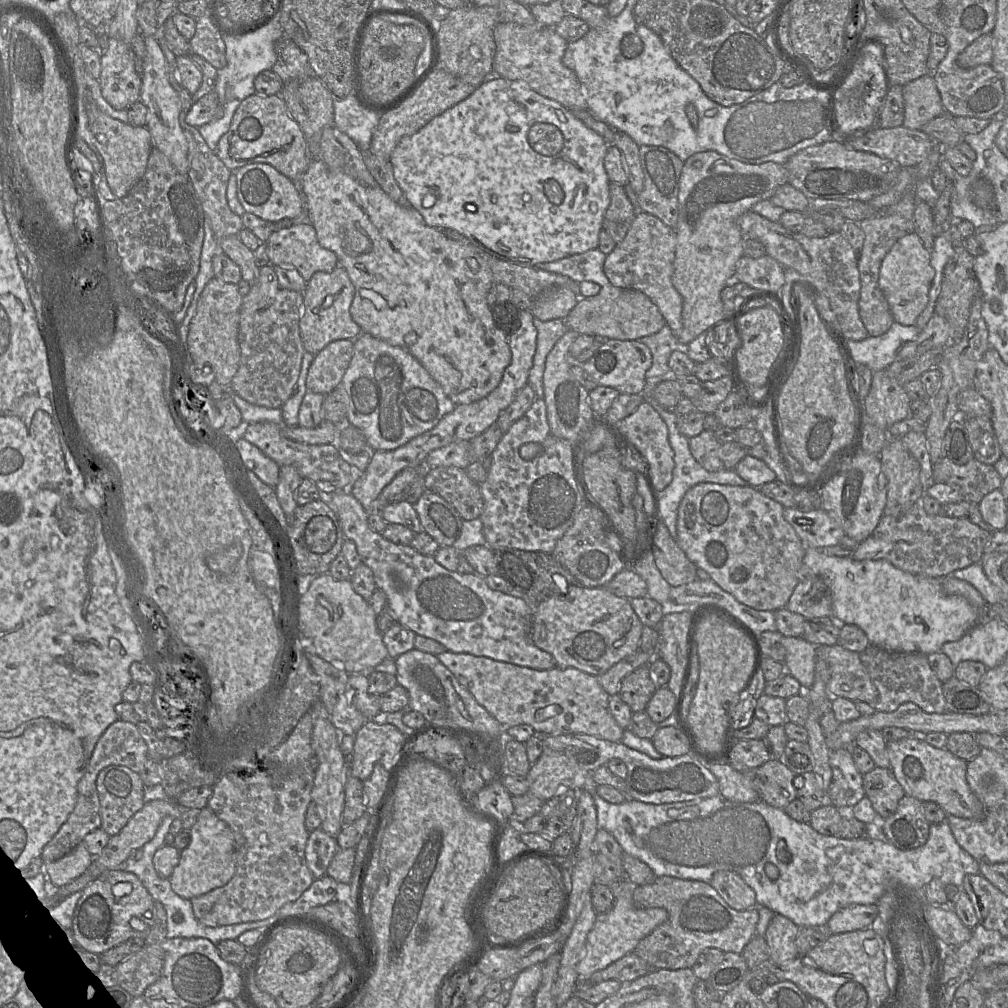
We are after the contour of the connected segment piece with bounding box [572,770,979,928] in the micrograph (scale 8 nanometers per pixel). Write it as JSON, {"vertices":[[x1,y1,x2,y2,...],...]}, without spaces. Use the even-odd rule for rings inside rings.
{"vertices":[[587,770,575,773,572,787,584,789,593,797,598,829,610,832,625,853,646,863,657,877,671,876,710,883,718,871,735,872,754,890,757,906,767,907,775,914,789,918,800,928,827,924,834,913,849,905,876,904,888,892,893,900,921,897,918,893,933,878,938,878,944,885,961,886,965,875,979,873,979,862,957,843,947,819,930,825,929,837,924,845,901,850,890,842,866,837,841,839,824,836,809,823,797,822,783,809,762,801,738,803,718,795,665,804,650,804,634,799,612,804,597,794,594,774]]}

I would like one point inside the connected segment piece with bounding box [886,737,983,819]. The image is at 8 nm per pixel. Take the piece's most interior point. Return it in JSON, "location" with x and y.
{"location":[926,773]}

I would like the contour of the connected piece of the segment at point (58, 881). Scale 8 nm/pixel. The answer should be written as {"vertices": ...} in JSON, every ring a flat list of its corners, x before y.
{"vertices":[[82,842,59,860,45,864,45,870,53,885,62,888,82,875,93,859,94,857]]}

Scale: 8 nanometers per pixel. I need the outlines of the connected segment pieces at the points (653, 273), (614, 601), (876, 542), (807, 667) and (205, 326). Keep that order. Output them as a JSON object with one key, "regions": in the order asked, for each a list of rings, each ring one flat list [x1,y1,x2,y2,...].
{"regions":[[[637,211,625,238,617,243,616,247,606,255,603,270,611,285,623,289,637,290,648,296,658,307,666,324,672,329,675,336,678,338,683,330,683,300,672,283,676,244,677,239,674,229,664,224,659,218,652,214]],[[581,585,571,587,567,594,557,595,536,605,533,610,532,620,532,640,533,643,541,650,548,652,555,660,556,667,568,668,573,667,582,672,599,676,608,671,613,665,621,661,623,658,630,656,639,651,640,638,642,634,643,624,631,607,630,600,621,598,611,593,606,587,587,588]],[[917,502,900,517,884,514,873,533,858,544,851,557,858,561,886,560,913,575,943,578,955,570,980,563,990,534,966,518,929,515,921,502]],[[784,637,786,650,784,661,786,673,794,677,802,686,809,690,814,682,816,646,804,638]],[[213,277,200,295,196,314,189,326,187,347,191,357,196,363,209,365,215,374,215,381,223,387,230,386,239,367,238,332,242,300,237,284]]]}

